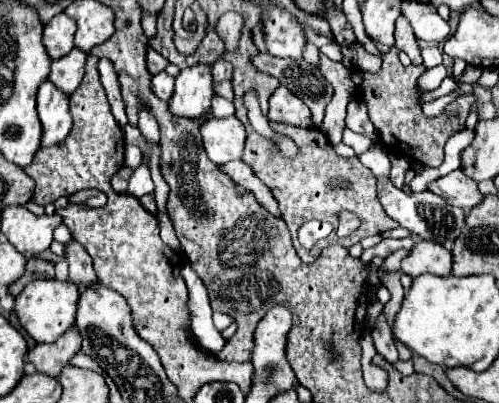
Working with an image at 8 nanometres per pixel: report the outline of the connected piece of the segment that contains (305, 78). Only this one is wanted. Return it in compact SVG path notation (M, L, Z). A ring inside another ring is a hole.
M265 53L257 55L253 59L253 65L277 77L281 85L285 85L291 93L303 99L303 103L311 109L311 119L315 121L315 125L321 125L325 117L325 107L333 97L333 87L313 63L307 63L303 59L277 59Z

